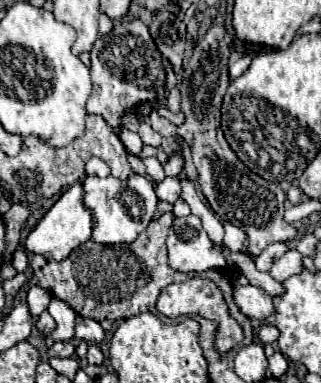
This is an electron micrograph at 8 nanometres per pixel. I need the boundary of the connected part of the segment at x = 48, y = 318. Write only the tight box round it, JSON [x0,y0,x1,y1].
[36,311,56,335]

